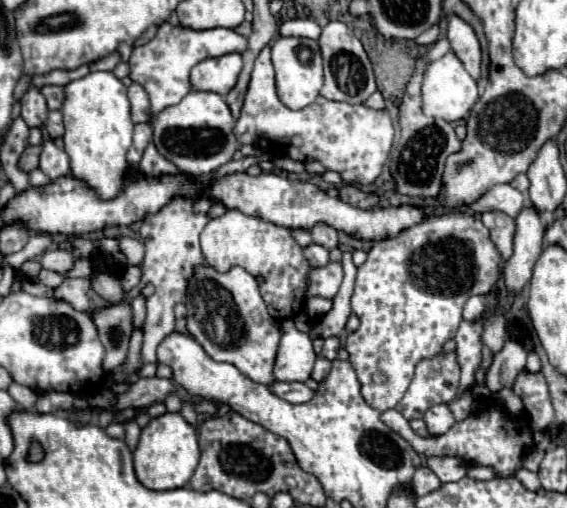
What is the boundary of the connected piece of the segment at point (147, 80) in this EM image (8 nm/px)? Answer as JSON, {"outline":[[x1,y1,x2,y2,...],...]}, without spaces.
{"outline":[[163,23,157,29,157,35,141,45,135,47,129,59,129,77,133,83,139,83,149,99,151,99,151,121,163,109,177,105,189,91,189,71,199,61,211,55,227,55,227,53,243,53,247,51,247,37,239,35,235,29,207,29,207,31,193,31,185,27,173,27,171,23]]}

